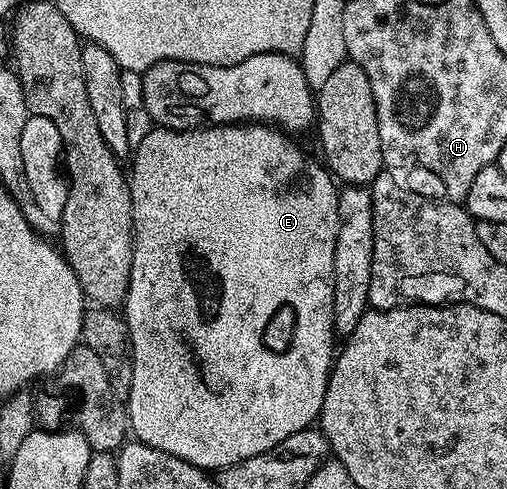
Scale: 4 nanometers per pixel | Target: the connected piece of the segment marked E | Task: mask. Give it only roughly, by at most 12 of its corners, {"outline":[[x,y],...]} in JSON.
{"outline":[[271,123],[134,146],[134,436],[316,424],[334,176]]}

